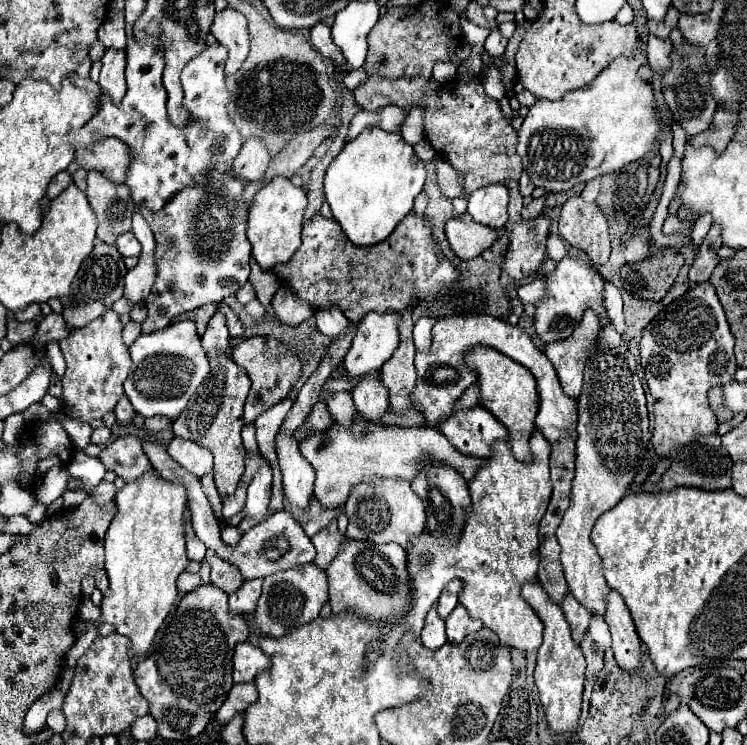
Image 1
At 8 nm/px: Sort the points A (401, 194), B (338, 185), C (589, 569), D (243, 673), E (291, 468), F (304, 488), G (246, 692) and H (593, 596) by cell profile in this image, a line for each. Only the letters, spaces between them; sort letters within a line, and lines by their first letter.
A B
C H
D
E F
G

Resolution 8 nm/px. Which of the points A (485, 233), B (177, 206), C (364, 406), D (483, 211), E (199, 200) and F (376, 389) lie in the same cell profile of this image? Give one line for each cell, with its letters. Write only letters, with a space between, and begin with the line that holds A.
A
B E
C F
D

